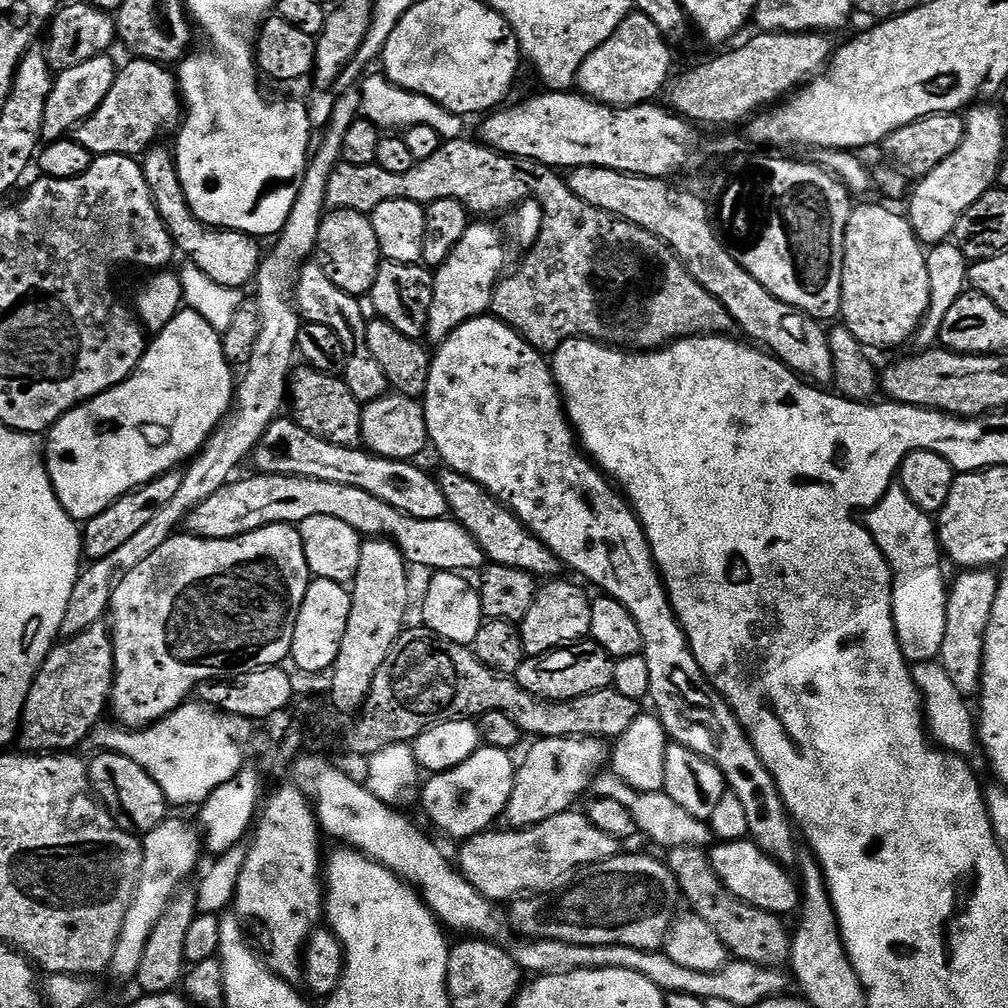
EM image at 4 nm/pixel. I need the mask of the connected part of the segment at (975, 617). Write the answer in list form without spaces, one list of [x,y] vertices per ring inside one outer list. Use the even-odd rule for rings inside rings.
[[[964,570],[948,589],[946,610],[946,638],[938,657],[944,665],[950,682],[958,686],[965,698],[972,698],[980,691],[982,662],[984,661],[984,639],[986,626],[990,626],[990,610],[994,610],[994,598],[998,598],[999,575],[992,570]]]

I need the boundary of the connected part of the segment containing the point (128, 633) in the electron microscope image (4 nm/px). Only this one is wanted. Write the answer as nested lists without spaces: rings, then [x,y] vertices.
[[[271,524],[225,540],[180,535],[162,542],[146,562],[138,562],[112,595],[110,631],[115,673],[110,712],[116,715],[117,725],[129,730],[157,724],[185,703],[202,682],[233,672],[274,668],[292,654],[294,626],[310,583],[299,527]]]

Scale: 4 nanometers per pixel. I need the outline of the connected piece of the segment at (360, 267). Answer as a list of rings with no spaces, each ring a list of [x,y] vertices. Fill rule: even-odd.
[[[349,208],[325,211],[318,226],[314,260],[322,266],[326,278],[338,286],[338,290],[346,290],[346,294],[357,298],[367,297],[374,286],[374,278],[378,278],[382,263],[378,234],[374,234],[371,215]]]

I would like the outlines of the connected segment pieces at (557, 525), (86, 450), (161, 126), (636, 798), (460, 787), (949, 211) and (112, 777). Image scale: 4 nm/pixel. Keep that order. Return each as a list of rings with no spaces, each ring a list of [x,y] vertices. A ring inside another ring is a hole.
[[[491,314],[475,316],[458,326],[458,330],[445,338],[435,351],[430,378],[422,397],[431,447],[436,447],[437,454],[448,463],[445,465],[451,471],[478,482],[489,496],[496,497],[501,504],[510,508],[560,559],[565,569],[573,568],[578,575],[597,584],[603,595],[612,597],[626,606],[626,610],[630,610],[644,639],[642,655],[650,669],[648,696],[656,707],[653,708],[655,715],[659,716],[662,726],[668,731],[669,741],[686,746],[694,750],[694,754],[714,762],[714,766],[722,770],[725,785],[734,794],[738,794],[746,809],[751,839],[779,864],[795,865],[798,860],[797,837],[778,786],[770,770],[766,770],[762,758],[758,758],[758,750],[754,750],[727,700],[708,681],[702,666],[698,666],[692,647],[688,645],[684,627],[668,598],[668,589],[664,587],[660,569],[652,557],[652,547],[648,544],[640,519],[632,511],[632,506],[622,495],[621,489],[582,451],[569,421],[560,389],[556,387],[549,357],[530,346],[530,342],[523,340],[509,324]]]
[[[181,310],[162,331],[151,337],[150,343],[144,349],[144,356],[140,360],[140,365],[136,367],[135,372],[127,380],[102,394],[98,394],[85,404],[72,408],[62,419],[56,421],[46,436],[46,463],[56,497],[60,499],[61,506],[72,515],[72,519],[83,522],[94,518],[94,514],[102,514],[102,510],[106,510],[106,506],[110,506],[118,498],[125,496],[127,492],[133,492],[135,488],[141,488],[146,482],[179,469],[185,462],[191,461],[208,443],[212,433],[224,421],[232,407],[234,399],[234,376],[232,380],[232,372],[234,372],[233,365],[229,364],[227,358],[224,357],[224,342],[221,333],[216,332],[214,326],[210,326],[210,322],[206,322],[206,318],[202,318],[202,314],[191,310]]]
[[[139,58],[129,59],[129,64],[117,71],[114,78],[114,86],[110,86],[110,94],[94,110],[92,116],[87,116],[82,123],[76,125],[74,138],[86,150],[92,152],[93,157],[98,156],[130,156],[139,157],[148,151],[149,147],[157,143],[156,140],[163,132],[171,133],[182,120],[182,97],[177,77],[167,72],[163,63],[155,60],[142,60]]]
[[[605,770],[596,777],[594,792],[596,796],[614,798],[614,802],[622,802],[622,806],[626,806],[626,810],[630,810],[630,814],[634,814],[637,829],[641,833],[645,832],[658,847],[664,848],[663,850],[674,848],[707,849],[713,843],[714,835],[711,823],[707,820],[694,818],[694,814],[686,814],[686,810],[682,810],[682,806],[678,806],[678,802],[674,802],[674,798],[670,798],[664,792],[634,790],[630,786],[626,786],[626,782],[622,782],[622,778],[618,778],[616,773],[611,770]]]
[[[481,746],[458,767],[433,775],[432,781],[423,785],[424,812],[432,819],[433,826],[453,836],[456,842],[491,829],[495,825],[492,823],[503,817],[514,790],[517,765],[514,760],[512,764],[512,758],[512,752]]]
[[[976,106],[967,113],[964,125],[964,140],[930,174],[919,181],[920,184],[911,189],[912,201],[908,204],[906,215],[912,221],[912,229],[916,237],[925,246],[945,243],[956,228],[958,218],[982,198],[996,184],[996,175],[1000,164],[1006,158],[1004,152],[1004,120],[992,108]],[[972,112],[972,113],[971,113]],[[916,188],[916,189],[915,189]]]
[[[117,752],[95,753],[93,760],[87,761],[88,781],[92,784],[92,791],[97,800],[104,805],[112,820],[123,832],[133,834],[147,834],[155,830],[169,815],[170,805],[162,794],[158,782],[150,778],[138,762],[126,758]]]

